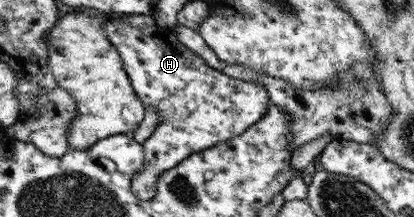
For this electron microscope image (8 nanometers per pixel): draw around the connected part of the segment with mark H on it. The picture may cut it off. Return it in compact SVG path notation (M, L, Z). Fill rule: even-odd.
M112 18L106 23L106 33L122 56L138 98L146 107L157 107L160 115L154 132L143 143L144 168L133 179L133 191L142 200L157 194L159 174L190 155L243 134L265 117L271 101L262 83L217 73L181 42L165 37L163 30L155 23L130 25Z

